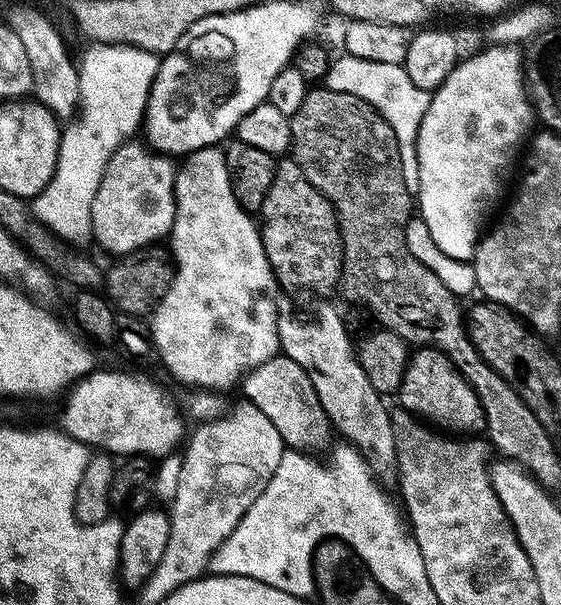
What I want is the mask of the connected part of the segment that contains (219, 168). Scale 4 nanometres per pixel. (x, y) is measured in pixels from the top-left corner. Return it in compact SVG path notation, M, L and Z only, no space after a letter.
M208 145L194 153L186 153L183 160L176 166L175 175L175 219L173 220L173 231L167 238L168 248L173 255L173 282L171 287L163 295L163 299L157 304L157 308L151 314L151 328L153 331L153 347L156 356L161 356L161 361L182 381L185 385L194 385L192 388L197 391L222 391L228 385L235 386L242 380L250 369L259 367L260 364L267 363L272 357L279 353L281 344L277 334L277 314L278 306L273 306L273 301L269 298L269 288L275 285L273 268L269 265L269 260L265 254L265 248L261 242L261 231L256 220L253 221L248 212L241 208L241 204L235 199L231 191L231 179L227 175L227 159L224 148L216 145Z

